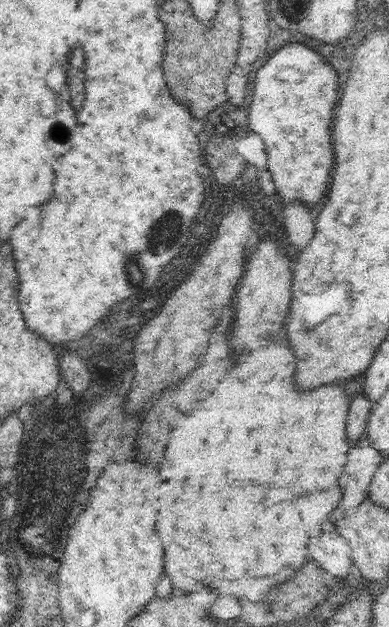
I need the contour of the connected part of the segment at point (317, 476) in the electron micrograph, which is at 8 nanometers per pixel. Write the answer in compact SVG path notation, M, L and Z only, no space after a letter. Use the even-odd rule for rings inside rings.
M272 341L270 349L264 349L266 353L252 353L246 357L236 359L234 367L222 375L222 379L216 385L216 391L212 391L200 405L198 399L188 399L192 403L192 411L178 413L180 419L186 419L186 427L172 429L166 427L166 457L158 461L158 521L156 521L156 533L162 539L164 551L166 551L166 573L172 581L174 589L180 591L192 591L198 585L212 585L214 593L228 595L234 599L250 599L260 601L262 593L270 591L294 574L298 573L308 561L306 555L306 543L312 535L320 535L322 521L334 518L342 499L342 490L338 485L338 475L342 473L342 467L346 465L346 453L348 453L348 439L346 439L346 417L348 417L348 397L342 389L342 385L324 385L314 391L298 391L294 383L294 371L296 371L296 357L292 349L288 347L288 341Z

